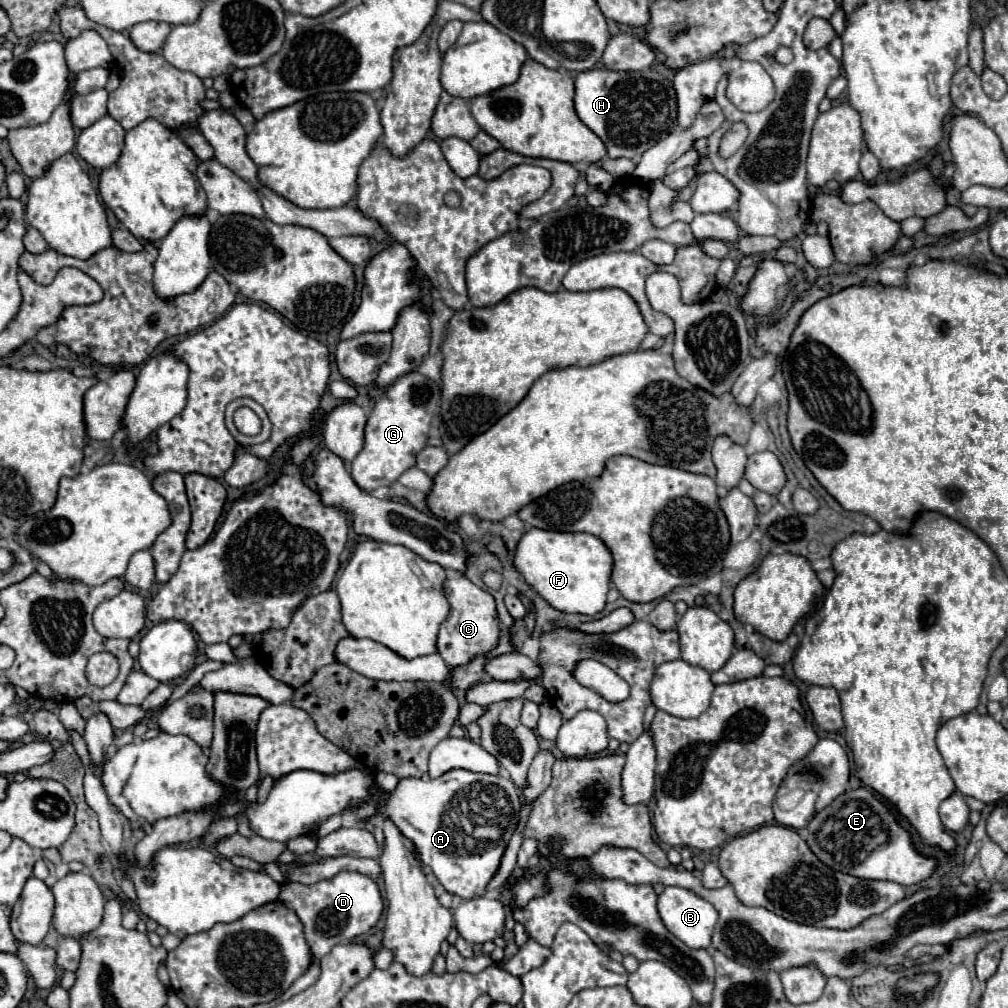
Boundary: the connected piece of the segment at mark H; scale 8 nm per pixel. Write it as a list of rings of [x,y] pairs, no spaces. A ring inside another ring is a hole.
[[[588,69],[576,75],[576,113],[608,149],[608,157],[638,159],[646,149],[676,129],[676,93],[672,83],[652,69],[608,71]]]

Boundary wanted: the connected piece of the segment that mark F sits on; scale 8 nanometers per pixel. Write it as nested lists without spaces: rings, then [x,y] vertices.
[[[532,527],[518,541],[514,567],[542,599],[562,613],[596,615],[606,605],[612,555],[608,547],[590,533],[560,533]]]

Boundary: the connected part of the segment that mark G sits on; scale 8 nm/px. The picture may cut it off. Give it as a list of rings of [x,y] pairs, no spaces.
[[[418,371],[396,379],[376,401],[364,435],[364,447],[350,463],[350,475],[364,491],[374,491],[380,485],[392,485],[406,469],[414,467],[416,455],[426,447],[432,415],[438,409],[440,387],[436,381]]]

